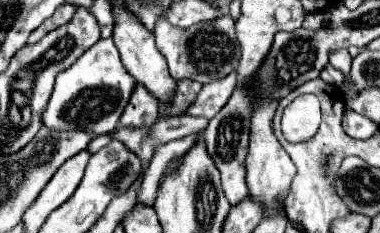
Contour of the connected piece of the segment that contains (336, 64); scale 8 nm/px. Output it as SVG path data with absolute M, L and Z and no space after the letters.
M347 50L331 52L331 54L329 54L329 64L331 64L333 68L341 70L341 72L343 72L343 76L347 78L347 74L349 74L349 66L351 66L351 56L349 56L349 52L347 52Z

